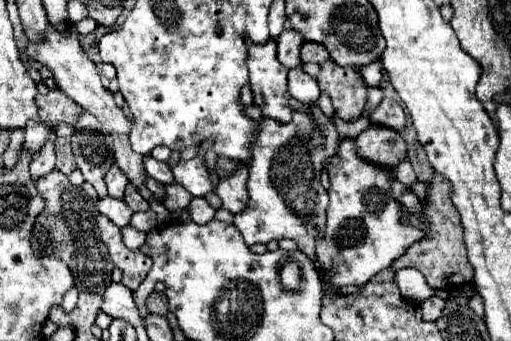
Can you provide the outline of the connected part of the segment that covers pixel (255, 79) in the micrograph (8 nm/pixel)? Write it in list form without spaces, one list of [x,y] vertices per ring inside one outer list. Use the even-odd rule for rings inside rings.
[[[246,40],[248,46],[248,70],[250,70],[250,86],[254,94],[254,104],[262,108],[262,114],[266,118],[274,118],[278,122],[290,122],[292,110],[302,110],[302,106],[288,94],[286,88],[286,66],[280,66],[276,58],[276,42],[268,40],[264,44],[254,44],[252,40]]]

